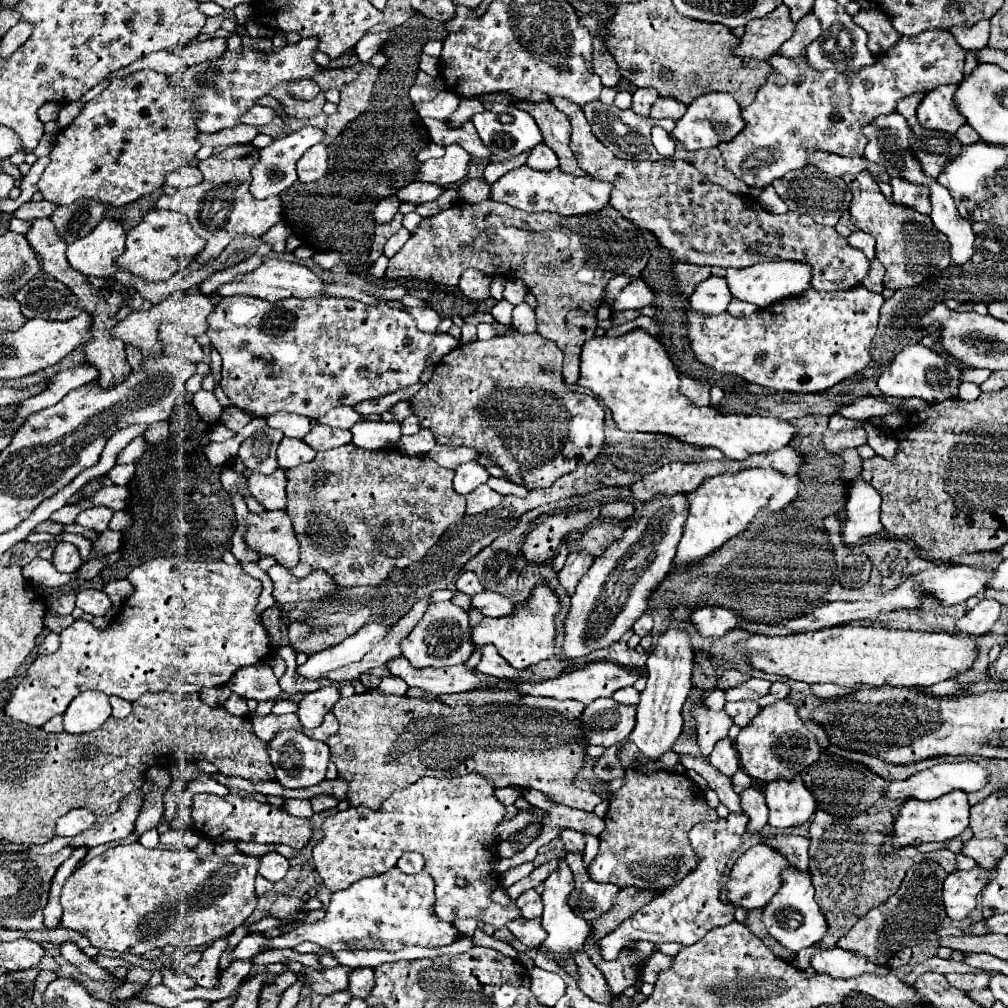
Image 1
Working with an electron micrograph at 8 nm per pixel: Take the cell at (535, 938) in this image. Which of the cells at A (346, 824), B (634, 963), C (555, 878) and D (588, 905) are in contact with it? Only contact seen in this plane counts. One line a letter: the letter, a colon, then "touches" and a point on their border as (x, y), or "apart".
A: touches (512, 920)
B: apart
C: touches (544, 929)
D: apart

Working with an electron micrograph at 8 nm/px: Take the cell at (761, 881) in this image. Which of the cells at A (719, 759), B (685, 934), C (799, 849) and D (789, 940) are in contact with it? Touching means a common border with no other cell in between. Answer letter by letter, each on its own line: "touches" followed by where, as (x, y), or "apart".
A: apart
B: touches (730, 905)
C: touches (776, 851)
D: touches (778, 886)

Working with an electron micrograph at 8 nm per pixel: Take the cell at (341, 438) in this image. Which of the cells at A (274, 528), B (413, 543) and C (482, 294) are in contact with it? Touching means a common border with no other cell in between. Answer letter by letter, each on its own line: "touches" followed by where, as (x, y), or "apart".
A: apart
B: touches (334, 447)
C: apart

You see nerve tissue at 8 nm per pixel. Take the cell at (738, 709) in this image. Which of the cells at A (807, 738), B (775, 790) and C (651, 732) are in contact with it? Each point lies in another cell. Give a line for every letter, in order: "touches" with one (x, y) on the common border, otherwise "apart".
A: touches (752, 720)
B: apart
C: apart

